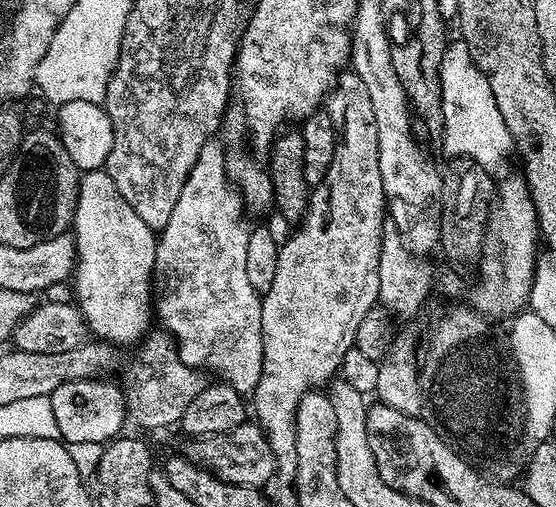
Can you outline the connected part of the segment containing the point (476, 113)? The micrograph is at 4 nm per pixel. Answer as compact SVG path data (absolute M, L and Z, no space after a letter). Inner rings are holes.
M463 41L449 42L442 53L440 84L444 131L438 136L438 143L452 159L472 159L486 170L499 173L504 167L504 158L514 151L510 129L506 129L506 121L502 121L502 113L498 111L498 101L494 101L494 93L490 93L490 81L486 81Z

